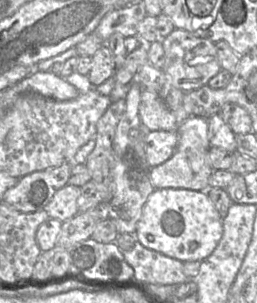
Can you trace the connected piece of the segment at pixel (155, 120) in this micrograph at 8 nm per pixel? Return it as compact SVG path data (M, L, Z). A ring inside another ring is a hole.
M142 89L139 104L141 126L147 131L176 131L175 115L168 109L157 93Z

